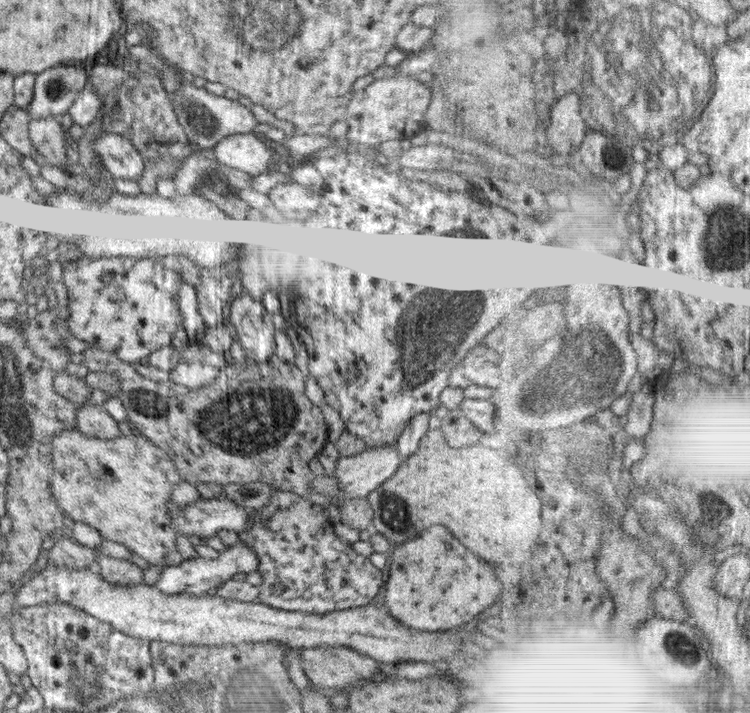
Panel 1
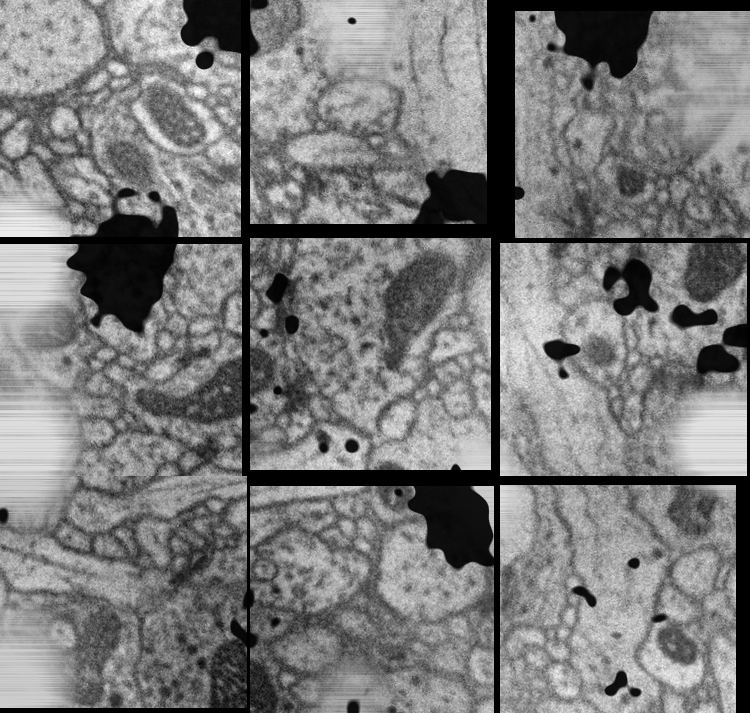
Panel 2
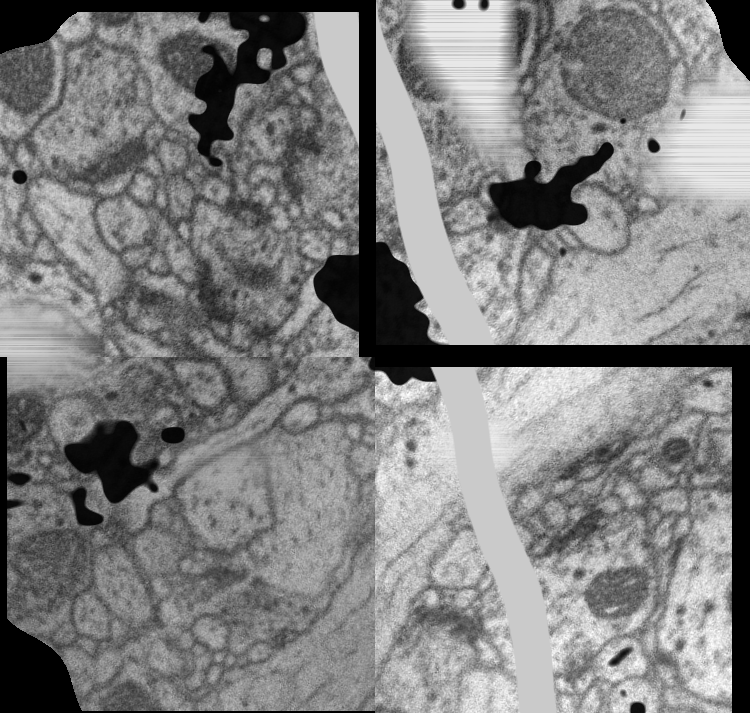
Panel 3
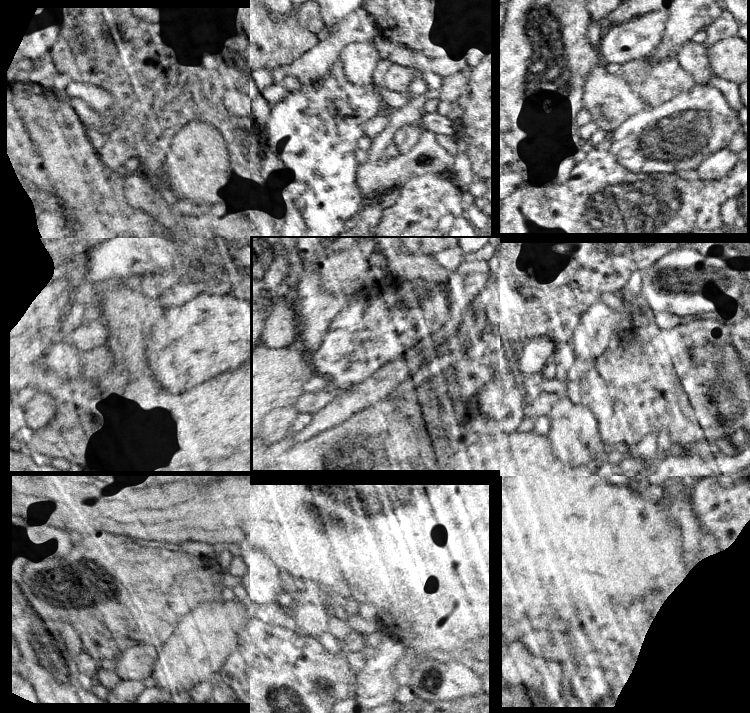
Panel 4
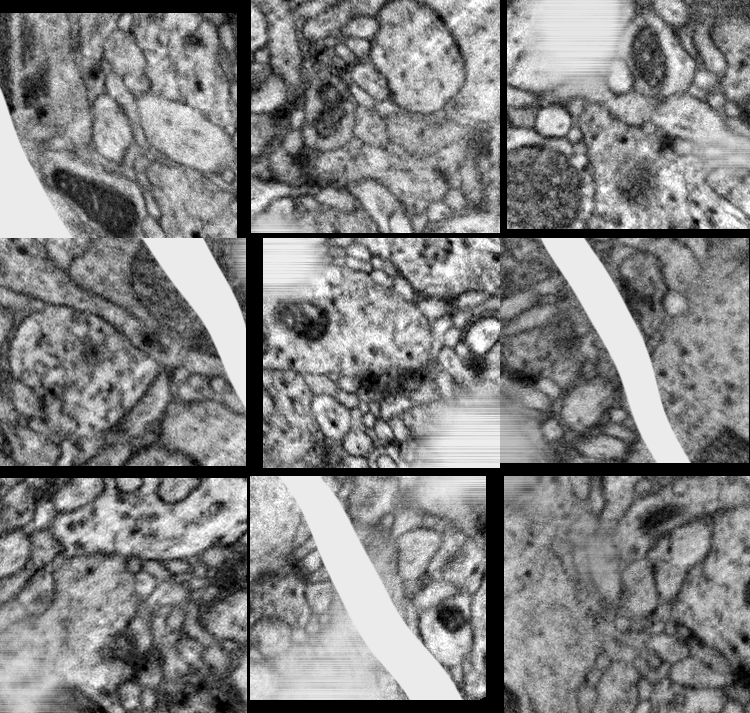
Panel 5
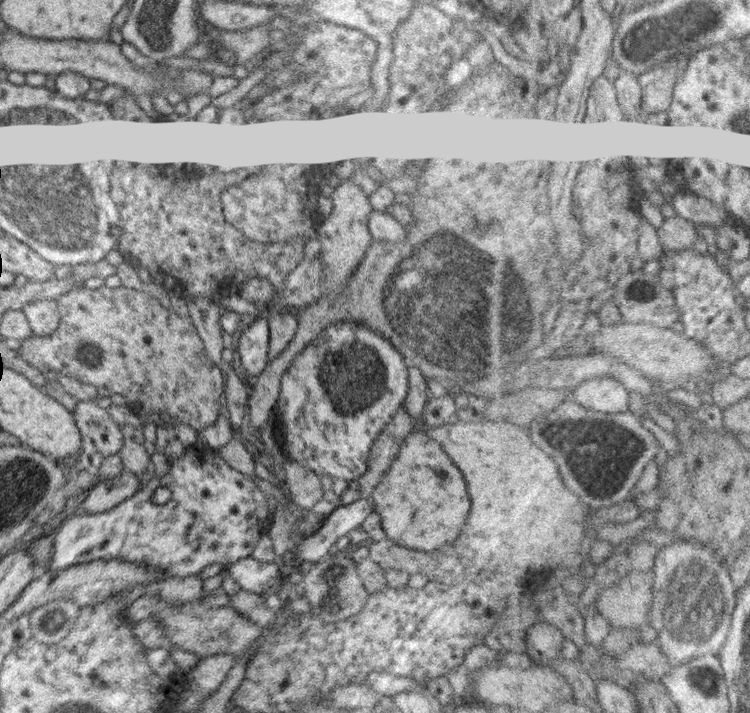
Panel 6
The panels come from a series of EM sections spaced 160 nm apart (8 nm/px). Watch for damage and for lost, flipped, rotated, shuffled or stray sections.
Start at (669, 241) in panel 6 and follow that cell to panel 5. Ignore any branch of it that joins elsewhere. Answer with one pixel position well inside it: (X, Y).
(691, 674)

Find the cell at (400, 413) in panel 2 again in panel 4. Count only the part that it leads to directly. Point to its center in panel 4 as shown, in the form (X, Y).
(278, 330)

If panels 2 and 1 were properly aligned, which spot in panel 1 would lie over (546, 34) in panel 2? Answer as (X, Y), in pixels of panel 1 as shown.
(537, 9)

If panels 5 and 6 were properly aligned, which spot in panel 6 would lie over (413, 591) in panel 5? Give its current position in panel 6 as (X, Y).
(659, 640)

